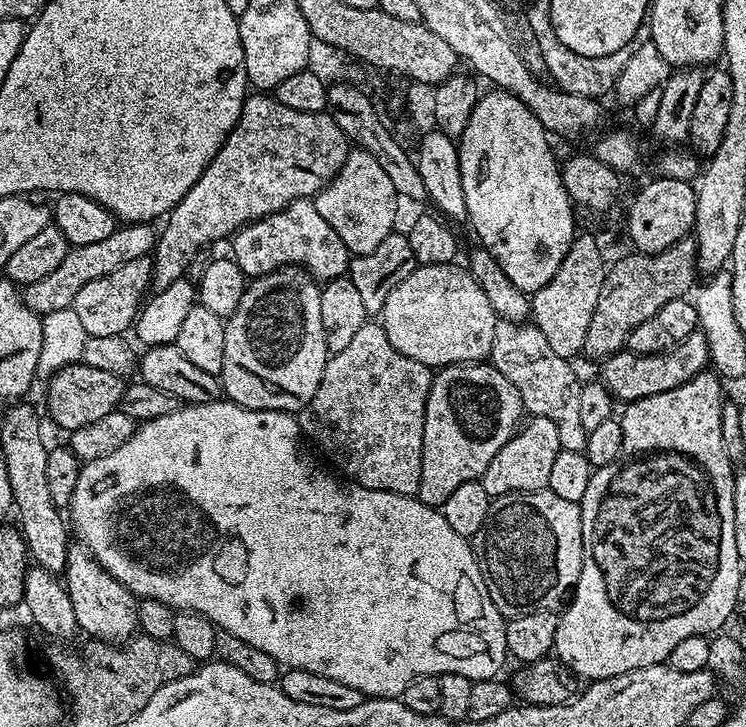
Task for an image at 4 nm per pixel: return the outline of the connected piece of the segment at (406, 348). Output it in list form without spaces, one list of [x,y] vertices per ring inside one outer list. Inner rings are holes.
[[[459,263],[419,265],[386,298],[382,323],[390,346],[433,370],[449,364],[475,364],[491,357],[498,317],[467,267]]]

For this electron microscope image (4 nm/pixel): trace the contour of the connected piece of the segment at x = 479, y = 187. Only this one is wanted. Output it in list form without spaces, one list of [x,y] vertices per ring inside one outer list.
[[[488,90],[488,92],[477,99],[474,110],[470,114],[470,122],[466,122],[466,130],[458,137],[458,147],[460,150],[460,173],[462,174],[462,194],[466,194],[466,210],[468,211],[467,223],[472,224],[472,228],[476,231],[479,247],[485,248],[490,255],[496,259],[498,266],[502,266],[502,270],[506,270],[506,278],[510,278],[510,282],[514,282],[514,286],[518,286],[518,290],[529,294],[542,290],[542,286],[546,286],[546,282],[550,282],[550,278],[554,278],[554,274],[558,274],[558,266],[562,266],[562,260],[566,258],[566,254],[570,250],[572,241],[577,235],[576,220],[572,217],[574,205],[572,199],[568,197],[566,186],[560,177],[561,165],[556,164],[556,156],[552,153],[552,148],[548,145],[550,140],[549,133],[545,132],[544,127],[538,122],[538,118],[530,111],[526,105],[513,92],[503,90]]]

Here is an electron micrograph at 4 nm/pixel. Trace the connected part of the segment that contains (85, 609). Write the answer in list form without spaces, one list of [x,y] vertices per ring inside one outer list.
[[[72,546],[68,550],[66,587],[70,602],[74,602],[74,614],[78,614],[80,632],[89,632],[100,642],[127,642],[137,635],[140,619],[136,613],[138,597],[118,578],[114,578],[91,552],[83,546]]]

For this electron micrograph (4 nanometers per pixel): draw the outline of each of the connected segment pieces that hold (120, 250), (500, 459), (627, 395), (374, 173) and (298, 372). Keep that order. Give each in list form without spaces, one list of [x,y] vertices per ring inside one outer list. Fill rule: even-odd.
[[[125,223],[116,227],[110,238],[102,238],[102,242],[94,242],[91,246],[69,247],[66,258],[62,258],[62,266],[58,266],[58,270],[46,274],[46,278],[23,289],[24,300],[30,306],[30,310],[40,313],[41,317],[50,315],[52,311],[73,307],[77,294],[82,290],[82,286],[86,286],[86,282],[94,282],[94,278],[102,278],[110,274],[110,270],[118,270],[118,266],[134,262],[134,258],[149,255],[156,247],[157,235],[157,229],[151,223]]]
[[[532,416],[529,421],[528,425],[525,423],[515,436],[509,438],[506,446],[498,450],[498,454],[494,454],[490,466],[486,466],[479,482],[488,496],[495,498],[505,496],[508,492],[538,492],[547,489],[554,458],[558,458],[558,454],[562,451],[558,426],[554,426],[550,418],[541,416]]]
[[[697,330],[690,334],[690,338],[686,338],[686,342],[669,348],[667,352],[651,352],[645,356],[627,350],[616,352],[603,361],[601,368],[604,369],[601,370],[599,379],[617,401],[631,402],[650,398],[654,394],[662,394],[690,382],[690,378],[709,367],[710,354],[704,333]]]
[[[363,150],[349,151],[346,162],[331,182],[314,197],[318,214],[334,226],[342,242],[346,242],[349,253],[361,256],[370,254],[397,227],[396,200],[398,193],[386,170],[378,166],[378,158]]]
[[[299,266],[257,276],[247,285],[238,310],[224,326],[226,354],[219,377],[227,399],[243,408],[293,414],[312,401],[330,355],[322,330],[320,289]]]

